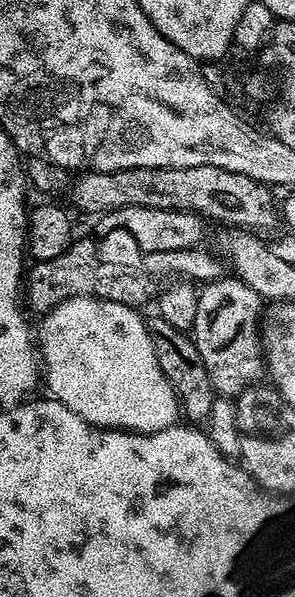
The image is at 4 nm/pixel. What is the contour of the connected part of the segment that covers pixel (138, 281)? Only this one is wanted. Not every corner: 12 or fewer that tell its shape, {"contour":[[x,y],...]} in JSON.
{"contour":[[132,232],[71,241],[24,274],[24,302],[142,308],[164,284],[215,282],[206,248],[145,254]]}

